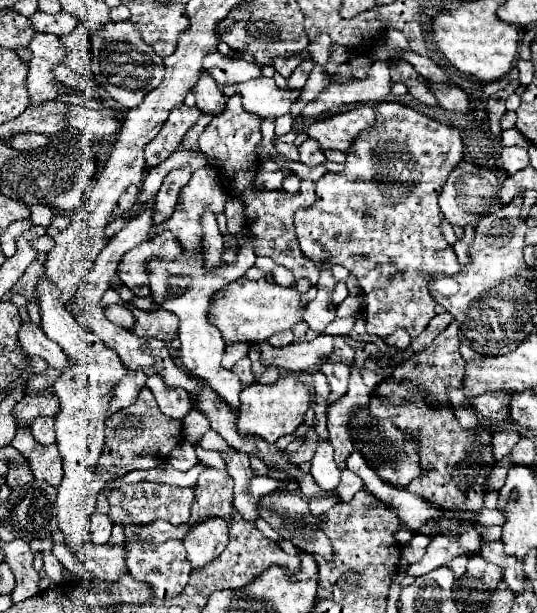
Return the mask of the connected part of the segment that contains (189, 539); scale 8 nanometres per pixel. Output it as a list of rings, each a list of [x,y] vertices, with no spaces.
[[[201,520],[201,524],[193,524],[193,528],[183,538],[187,558],[193,568],[205,566],[209,560],[219,556],[229,542],[229,524],[227,520]]]

